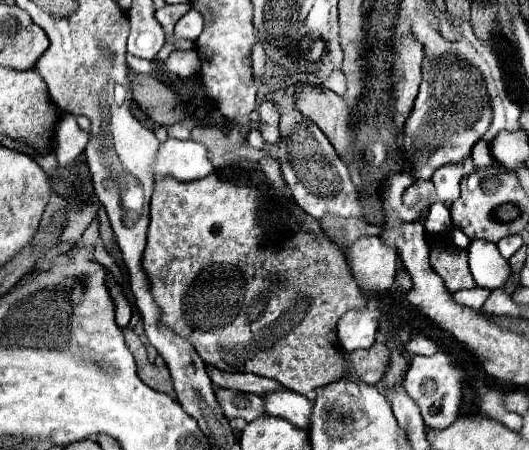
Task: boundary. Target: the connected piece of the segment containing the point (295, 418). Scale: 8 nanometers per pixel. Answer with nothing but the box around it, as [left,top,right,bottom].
[266,389,312,429]

